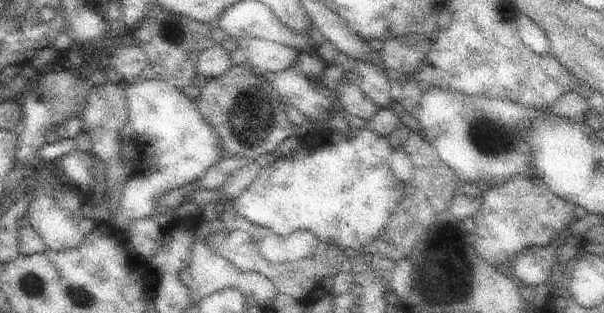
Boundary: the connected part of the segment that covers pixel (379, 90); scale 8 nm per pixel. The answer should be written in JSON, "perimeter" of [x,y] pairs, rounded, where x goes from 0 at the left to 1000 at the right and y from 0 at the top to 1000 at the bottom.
{"perimeter":[[[588,192],[588,217],[594,224],[594,281],[601,288],[601,300],[618,326],[624,332],[627,345],[641,345],[647,351],[647,256],[641,249],[641,236],[634,224],[627,224],[624,211],[618,204],[608,204],[601,192]]]}

